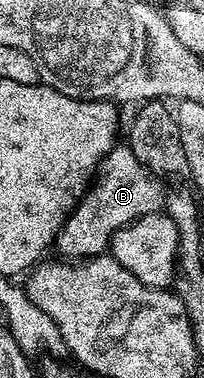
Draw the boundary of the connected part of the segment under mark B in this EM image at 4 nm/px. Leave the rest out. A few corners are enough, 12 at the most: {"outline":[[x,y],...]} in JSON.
{"outline":[[129,144],[105,157],[56,238],[66,259],[105,254],[164,205]]}

